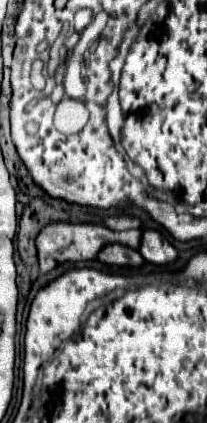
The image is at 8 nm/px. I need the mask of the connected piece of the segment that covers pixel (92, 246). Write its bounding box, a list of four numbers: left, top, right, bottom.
[35,222,141,272]

